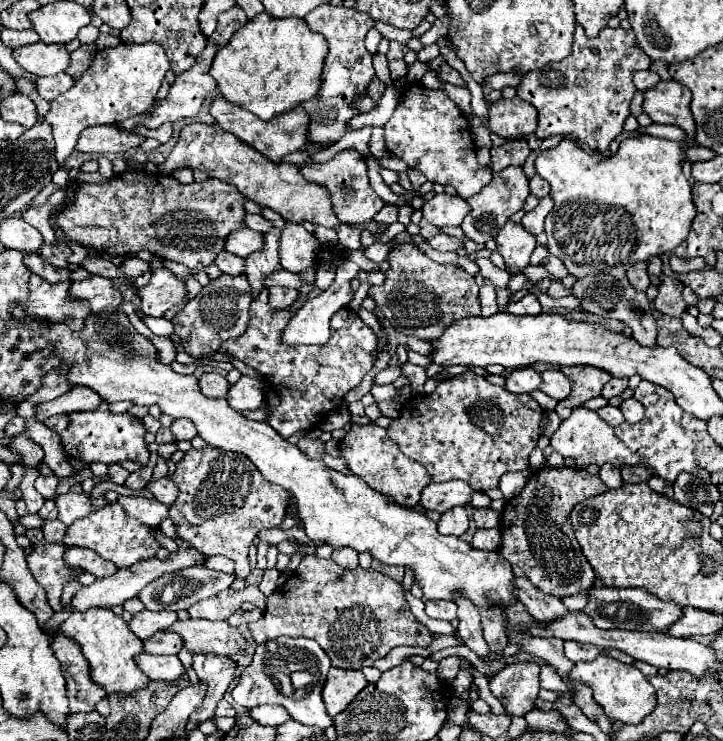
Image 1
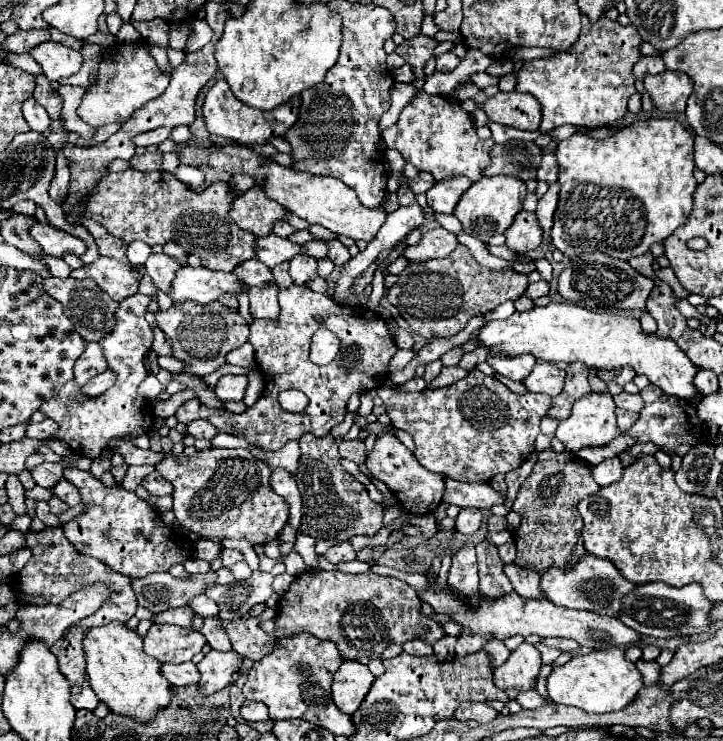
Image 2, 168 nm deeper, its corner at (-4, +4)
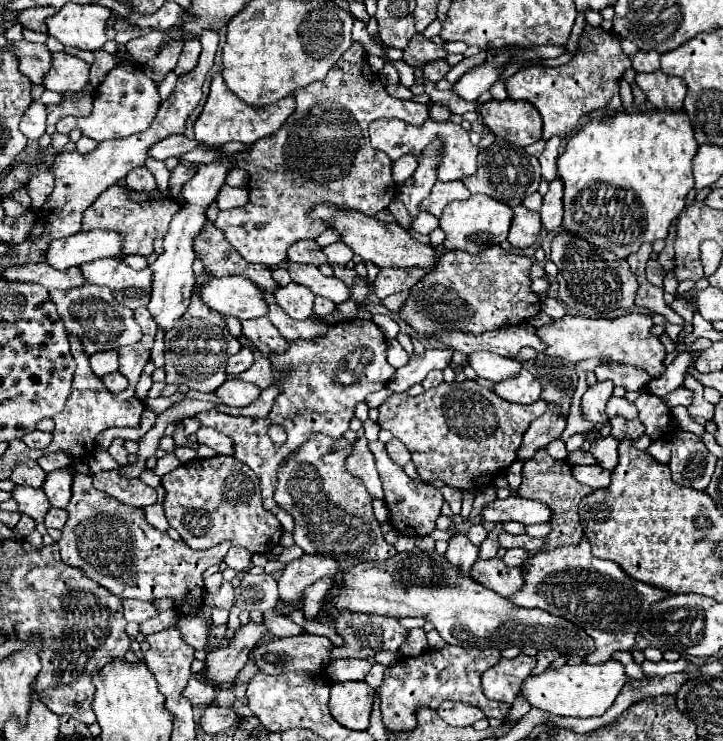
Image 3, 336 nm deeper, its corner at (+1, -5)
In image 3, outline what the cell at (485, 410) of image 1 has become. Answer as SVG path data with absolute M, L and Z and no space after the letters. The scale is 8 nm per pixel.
M465 380L443 382L421 396L391 394L379 406L377 422L407 446L423 480L443 480L457 490L481 490L515 462L525 430L545 410L543 400L531 406L511 404L475 380Z

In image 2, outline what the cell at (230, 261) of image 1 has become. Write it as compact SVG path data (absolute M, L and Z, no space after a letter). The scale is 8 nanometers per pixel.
M258 259L246 261L244 265L236 265L232 273L236 273L236 277L240 277L240 281L244 281L248 287L264 287L272 279L270 269Z

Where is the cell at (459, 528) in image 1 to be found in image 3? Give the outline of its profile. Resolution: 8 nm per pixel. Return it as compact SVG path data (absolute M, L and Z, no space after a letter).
M473 524L473 526L467 530L467 536L469 536L469 540L471 540L473 544L481 546L481 542L487 538L487 530L485 530L481 524Z

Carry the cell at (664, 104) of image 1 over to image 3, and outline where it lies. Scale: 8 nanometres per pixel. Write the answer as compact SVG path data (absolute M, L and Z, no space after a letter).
M657 70L651 74L637 74L635 82L639 84L647 100L657 110L665 110L665 108L681 110L683 108L683 98L687 94L687 84L683 82L683 78L667 76L661 70Z

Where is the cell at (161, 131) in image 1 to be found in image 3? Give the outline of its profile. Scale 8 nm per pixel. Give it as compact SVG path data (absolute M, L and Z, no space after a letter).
M353 42L351 48L339 58L339 62L327 72L327 78L321 82L313 82L303 90L295 90L295 110L287 118L287 122L271 136L257 140L249 152L231 154L239 168L249 172L249 204L233 210L219 212L213 222L227 238L227 242L251 264L277 266L287 258L287 248L299 240L315 240L329 226L322 220L309 215L311 208L319 202L331 202L333 206L341 206L343 210L357 210L361 214L373 216L379 210L385 210L395 198L397 184L393 180L391 168L393 160L387 154L373 150L367 142L369 124L379 118L399 118L407 124L421 126L429 108L423 104L415 104L411 100L397 100L389 96L379 78L373 78L373 72L367 64L367 54L361 44Z

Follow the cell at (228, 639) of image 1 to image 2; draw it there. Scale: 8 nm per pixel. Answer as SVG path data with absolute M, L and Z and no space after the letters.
M267 608L257 617L249 619L238 617L236 621L222 621L222 627L232 643L232 649L252 661L258 661L260 657L268 655L274 649L276 639L266 635L258 625L261 621L271 620L275 616L276 611Z

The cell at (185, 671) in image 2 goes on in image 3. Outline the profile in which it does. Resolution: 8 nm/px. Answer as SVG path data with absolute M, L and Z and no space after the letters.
M191 678L189 680L189 684L187 684L187 690L183 692L189 700L191 700L191 704L195 704L195 706L199 706L199 704L213 704L215 702L215 688L213 686L209 686L209 684L203 684L203 682L199 682L199 680L195 680L195 678Z

